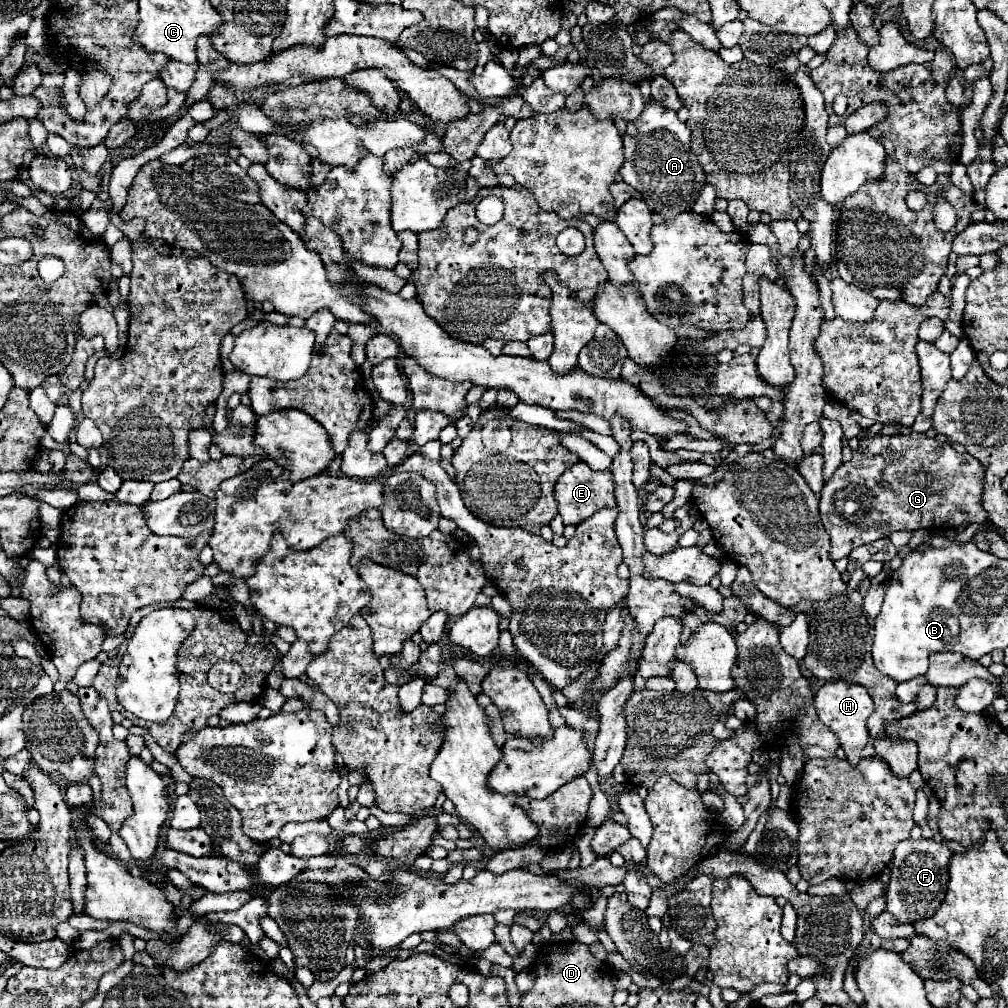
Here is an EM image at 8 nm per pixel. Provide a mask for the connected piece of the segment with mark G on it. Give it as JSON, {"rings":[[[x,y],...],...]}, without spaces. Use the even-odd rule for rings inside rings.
{"rings":[[[924,433],[908,435],[874,435],[862,437],[860,447],[854,451],[848,463],[836,469],[836,475],[828,479],[820,493],[820,517],[830,535],[830,559],[850,555],[858,545],[872,543],[876,539],[888,537],[892,531],[916,531],[916,529],[948,529],[960,523],[984,523],[988,521],[986,511],[982,511],[982,487],[984,469],[970,453],[956,451],[950,443],[940,439],[930,439]]]}

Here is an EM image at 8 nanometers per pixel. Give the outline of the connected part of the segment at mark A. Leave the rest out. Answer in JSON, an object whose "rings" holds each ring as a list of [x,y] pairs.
{"rings":[[[652,101],[636,121],[628,123],[620,175],[628,185],[640,191],[646,205],[664,219],[674,219],[676,215],[690,211],[700,189],[706,185],[704,171],[690,149],[690,129],[676,117],[676,111]]]}

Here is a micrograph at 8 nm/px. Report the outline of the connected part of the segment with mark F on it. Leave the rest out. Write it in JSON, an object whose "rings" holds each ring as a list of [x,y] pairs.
{"rings":[[[906,839],[894,851],[894,867],[886,893],[886,909],[900,921],[914,925],[920,919],[932,917],[948,891],[948,863],[954,853],[934,839]]]}

